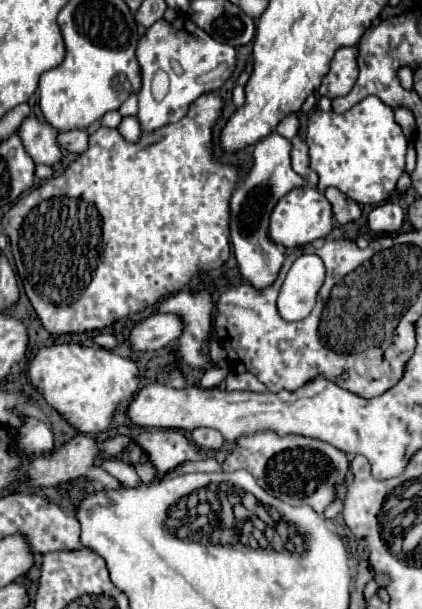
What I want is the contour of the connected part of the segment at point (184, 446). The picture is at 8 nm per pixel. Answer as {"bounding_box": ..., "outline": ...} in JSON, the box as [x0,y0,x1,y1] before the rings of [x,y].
{"bounding_box":[137,429,203,473],"outline":[[[177,429],[143,431],[137,437],[137,443],[143,451],[147,451],[149,459],[155,463],[155,467],[159,467],[161,473],[187,459],[203,459],[197,447],[193,447],[187,437]]]}

